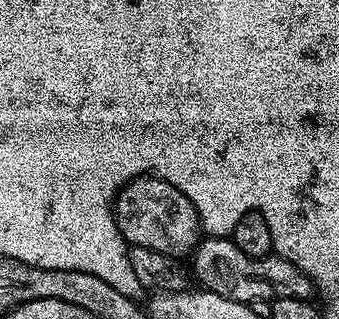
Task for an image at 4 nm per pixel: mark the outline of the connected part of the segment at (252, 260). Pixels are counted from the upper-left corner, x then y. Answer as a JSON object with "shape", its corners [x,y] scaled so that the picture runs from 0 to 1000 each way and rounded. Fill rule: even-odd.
{"shape":[[[614,737],[581,765],[566,806],[566,843],[593,897],[619,918],[640,918],[667,937],[690,937],[723,950],[782,944],[799,950],[817,931],[917,934],[926,918],[920,871],[882,843],[861,818],[823,799],[740,806],[714,787],[696,759],[661,737]],[[625,740],[625,743],[614,743]],[[661,740],[661,743],[637,743]]]}

